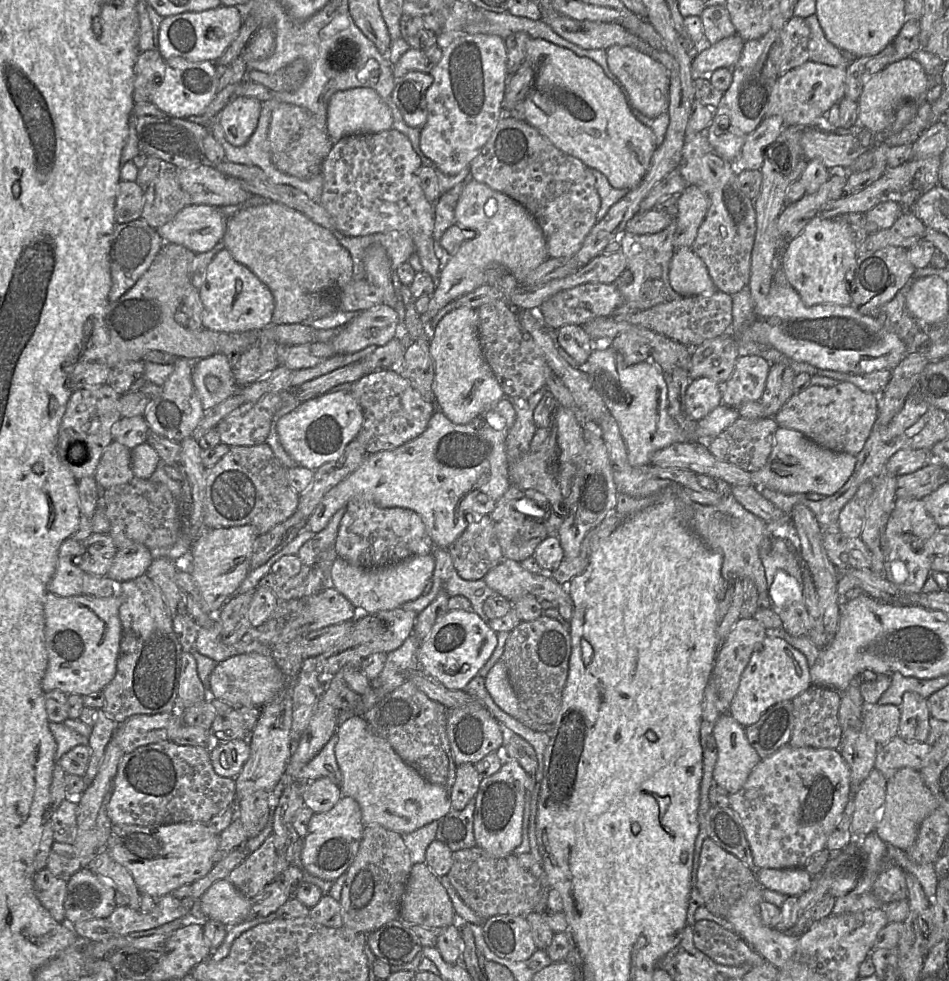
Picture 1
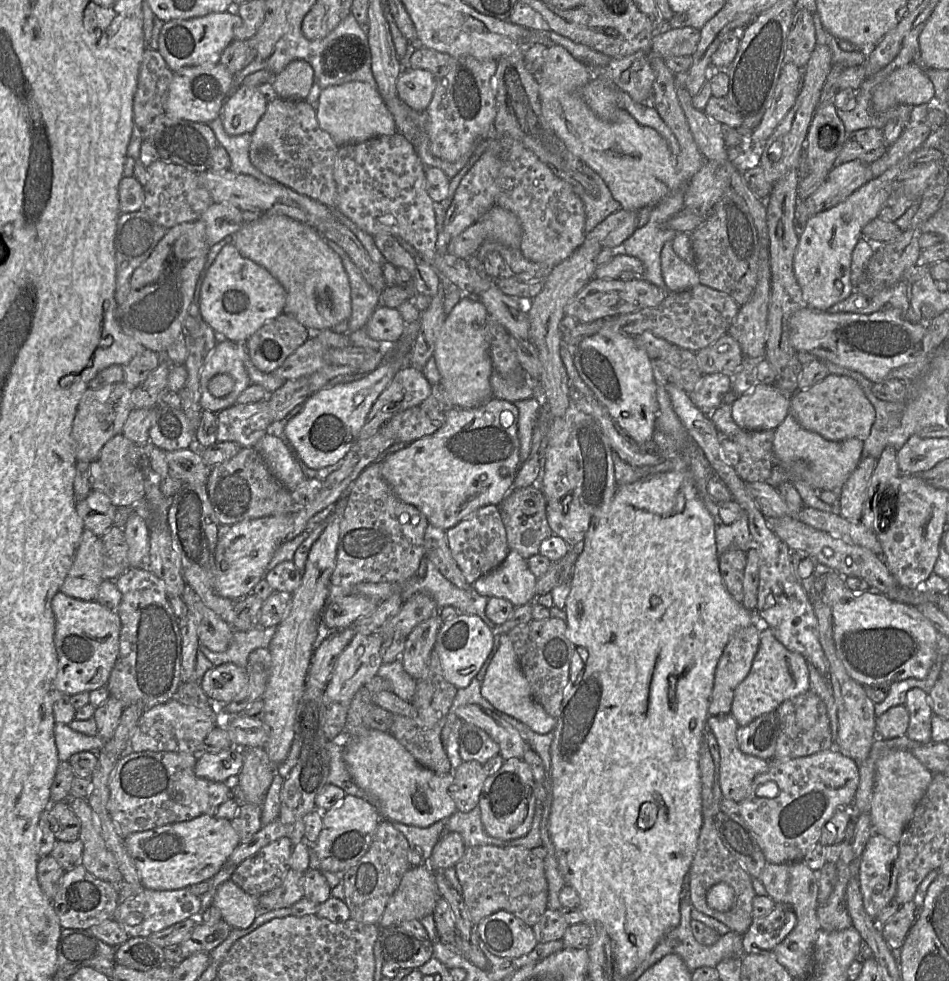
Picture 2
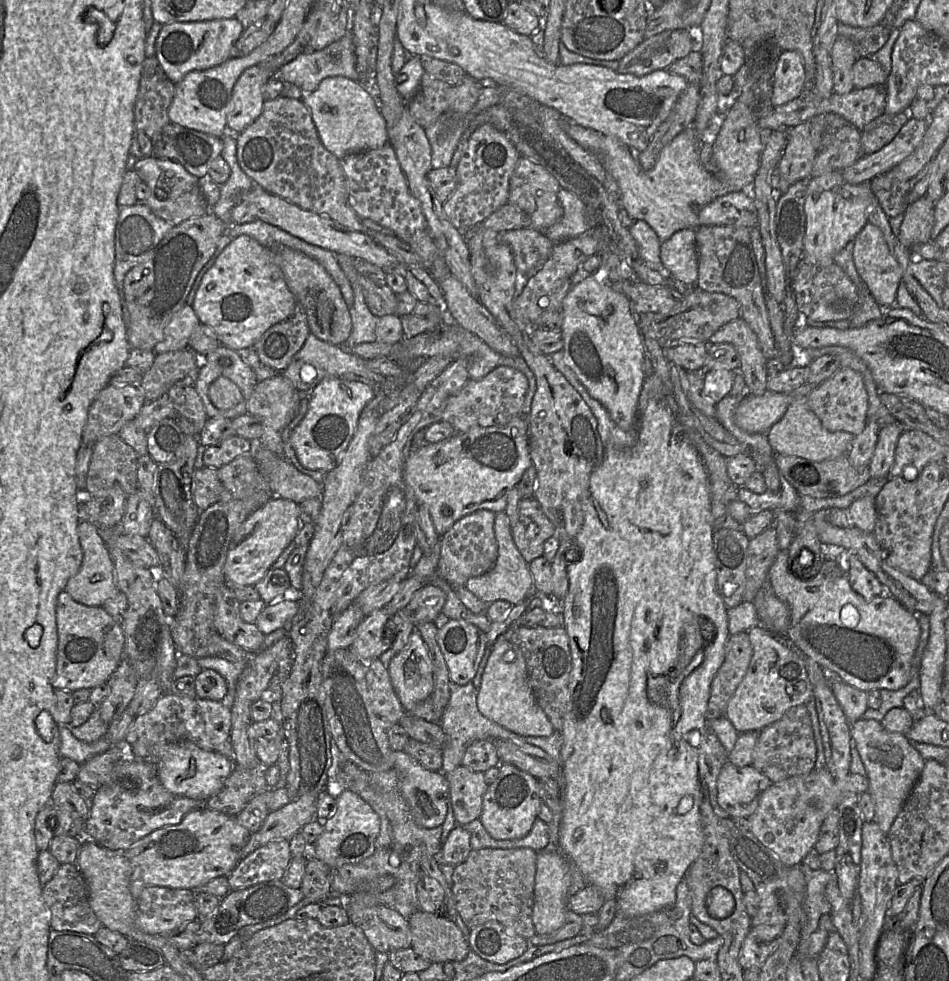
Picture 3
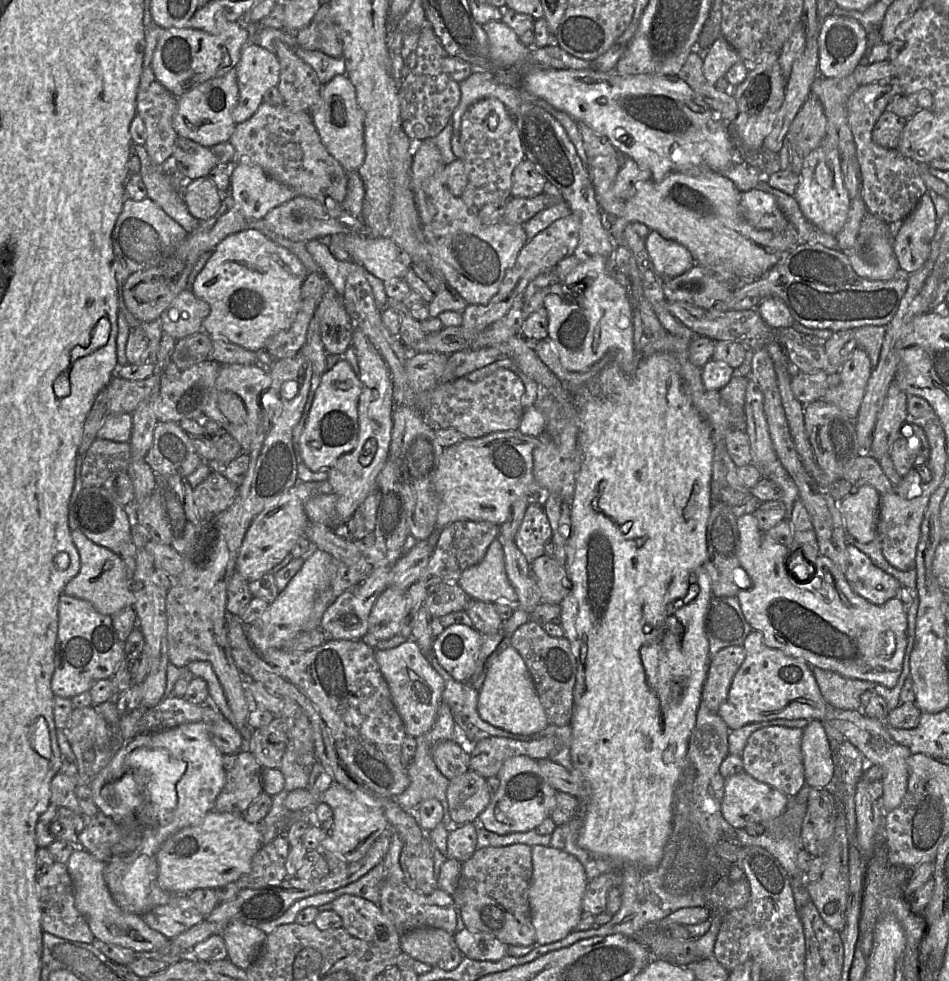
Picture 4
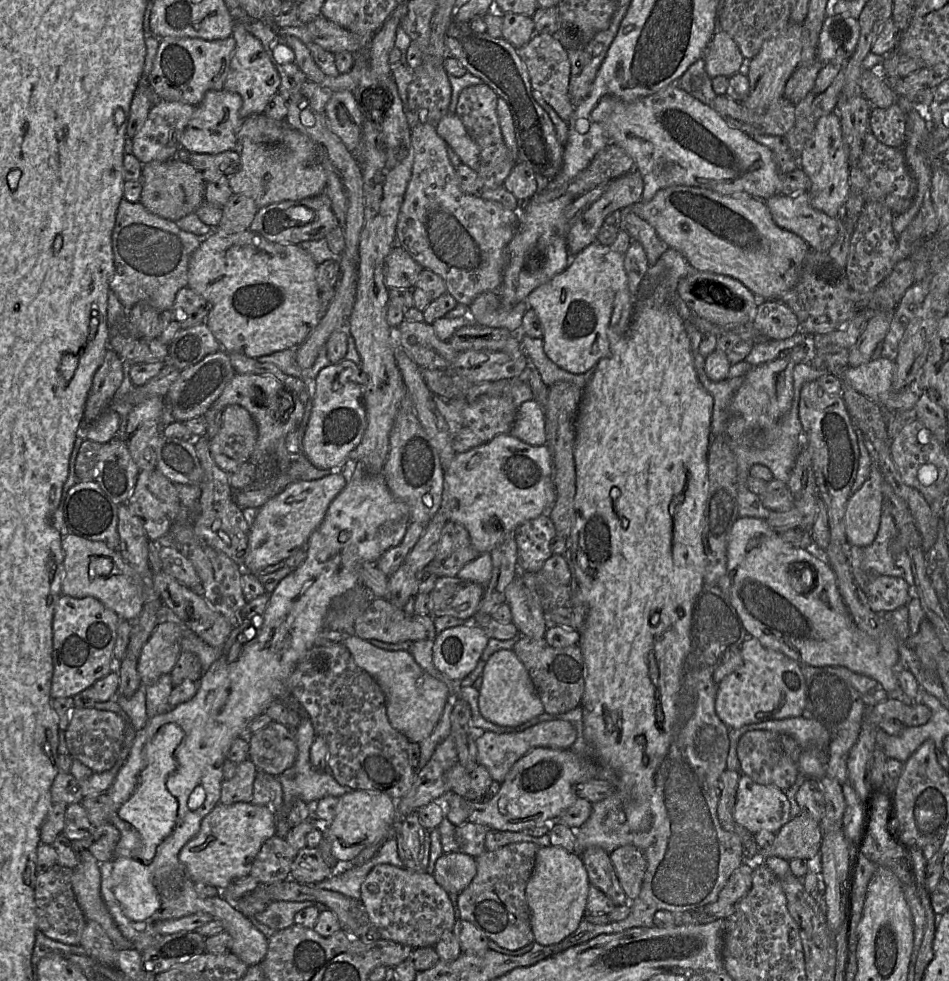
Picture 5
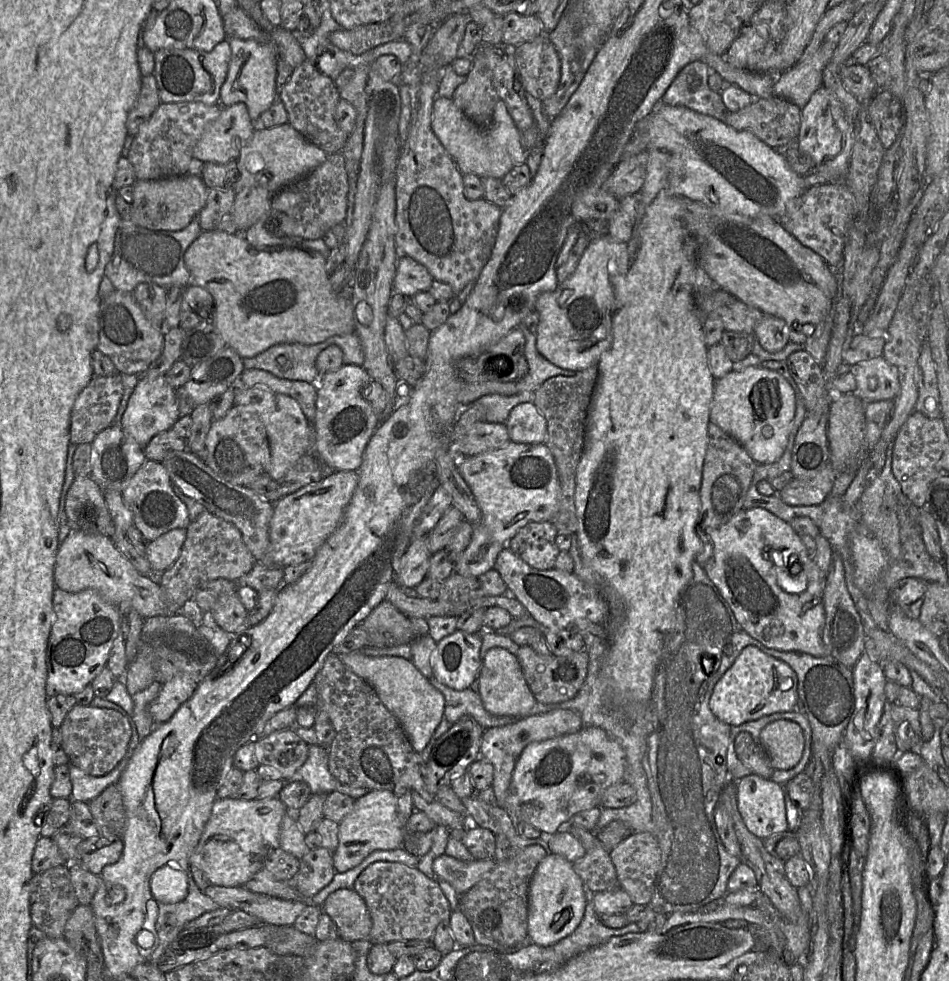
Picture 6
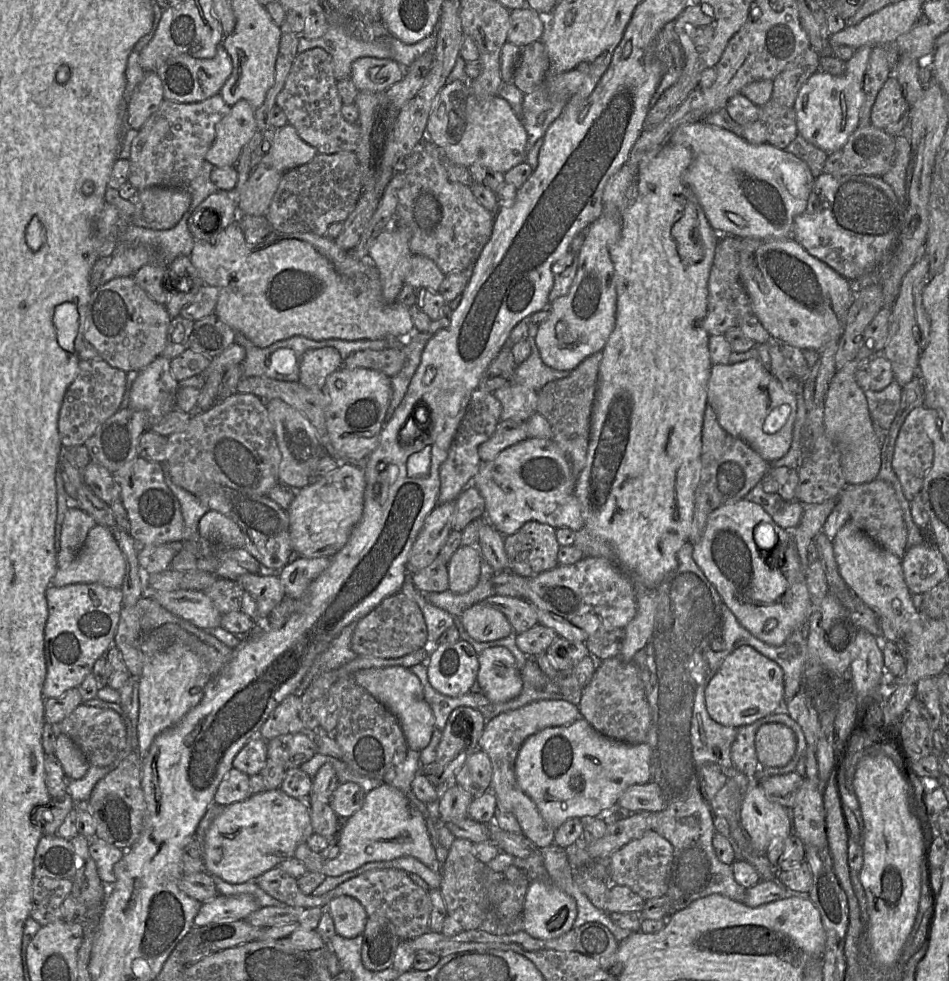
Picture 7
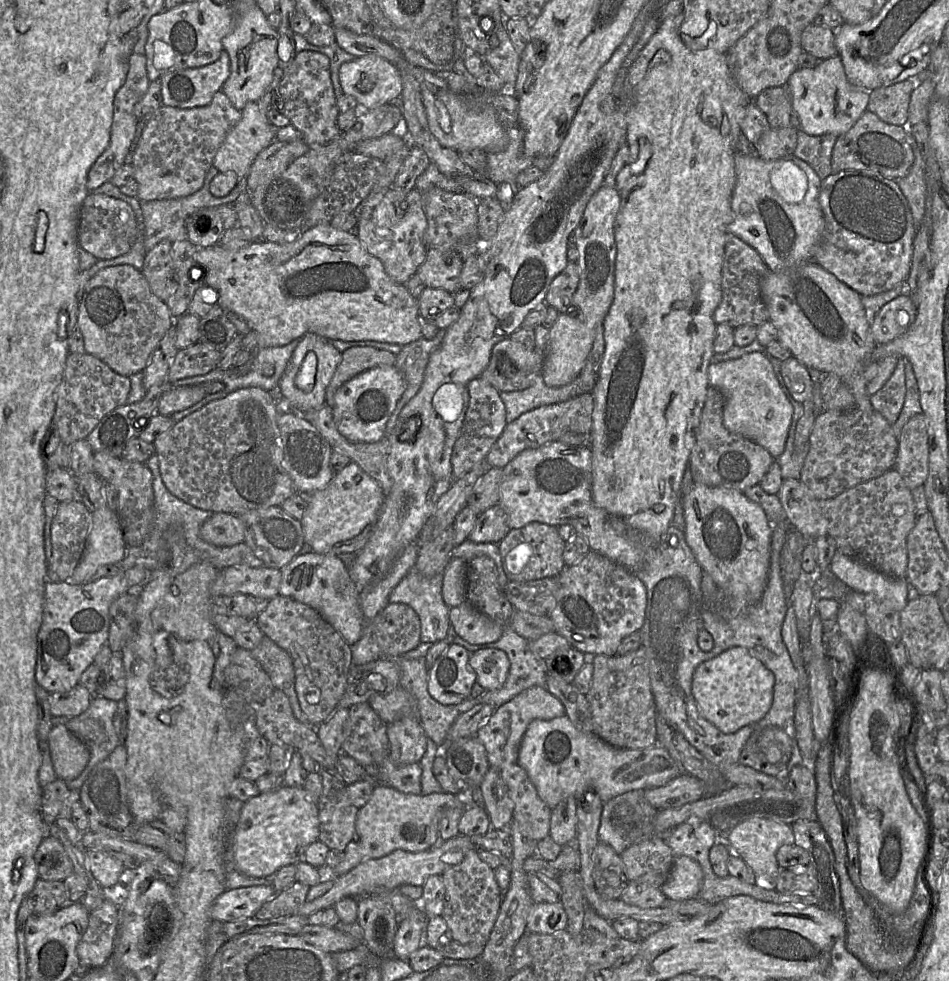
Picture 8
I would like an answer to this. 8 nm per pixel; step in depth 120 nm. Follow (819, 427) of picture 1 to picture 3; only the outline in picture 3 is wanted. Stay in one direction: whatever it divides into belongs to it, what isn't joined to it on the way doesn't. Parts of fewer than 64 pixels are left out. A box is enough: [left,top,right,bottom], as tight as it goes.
[806,368,868,434]

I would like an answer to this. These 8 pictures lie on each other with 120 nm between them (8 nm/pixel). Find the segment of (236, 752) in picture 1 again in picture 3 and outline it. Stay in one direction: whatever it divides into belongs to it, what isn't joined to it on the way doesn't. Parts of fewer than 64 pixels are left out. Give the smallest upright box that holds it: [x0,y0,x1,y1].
[157,741,234,801]

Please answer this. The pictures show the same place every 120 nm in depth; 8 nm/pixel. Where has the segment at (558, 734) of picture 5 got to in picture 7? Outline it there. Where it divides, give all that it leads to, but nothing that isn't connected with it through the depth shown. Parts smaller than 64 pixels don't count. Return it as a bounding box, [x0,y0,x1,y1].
[479,700,582,849]

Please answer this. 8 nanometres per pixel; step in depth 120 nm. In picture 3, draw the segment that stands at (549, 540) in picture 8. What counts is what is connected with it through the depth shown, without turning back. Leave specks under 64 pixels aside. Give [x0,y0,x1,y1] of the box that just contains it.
[511,497,556,563]

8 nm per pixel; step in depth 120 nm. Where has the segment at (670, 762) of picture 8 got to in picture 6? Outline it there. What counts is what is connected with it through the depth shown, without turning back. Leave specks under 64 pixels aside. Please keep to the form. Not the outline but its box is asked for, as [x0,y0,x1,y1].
[505,727,626,833]

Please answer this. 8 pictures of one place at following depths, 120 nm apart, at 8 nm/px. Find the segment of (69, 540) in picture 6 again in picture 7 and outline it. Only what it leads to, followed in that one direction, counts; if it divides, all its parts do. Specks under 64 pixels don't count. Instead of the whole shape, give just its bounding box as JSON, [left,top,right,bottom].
[51,524,222,631]

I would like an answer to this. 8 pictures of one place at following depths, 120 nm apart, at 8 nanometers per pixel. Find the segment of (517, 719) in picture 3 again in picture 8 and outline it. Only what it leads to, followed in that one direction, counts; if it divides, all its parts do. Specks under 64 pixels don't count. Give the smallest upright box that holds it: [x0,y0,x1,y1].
[469,648,510,691]

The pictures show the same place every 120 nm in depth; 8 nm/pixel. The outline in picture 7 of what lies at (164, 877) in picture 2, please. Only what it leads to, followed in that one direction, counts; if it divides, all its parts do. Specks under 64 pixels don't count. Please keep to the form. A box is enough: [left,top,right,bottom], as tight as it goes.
[204,788,313,884]

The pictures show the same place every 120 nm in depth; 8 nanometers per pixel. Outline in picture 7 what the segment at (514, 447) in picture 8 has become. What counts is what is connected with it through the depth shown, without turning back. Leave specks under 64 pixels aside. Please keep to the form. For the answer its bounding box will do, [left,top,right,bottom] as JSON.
[478,421,528,461]

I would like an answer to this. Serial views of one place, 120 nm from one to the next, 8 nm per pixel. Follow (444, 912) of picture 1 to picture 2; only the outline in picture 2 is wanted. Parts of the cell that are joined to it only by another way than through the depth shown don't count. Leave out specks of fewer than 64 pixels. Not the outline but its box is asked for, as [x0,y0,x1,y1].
[379,864,440,928]

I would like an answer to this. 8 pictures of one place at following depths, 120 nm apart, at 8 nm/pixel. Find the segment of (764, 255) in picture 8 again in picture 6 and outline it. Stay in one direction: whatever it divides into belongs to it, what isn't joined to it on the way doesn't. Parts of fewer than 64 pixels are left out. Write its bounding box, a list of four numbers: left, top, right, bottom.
[627,103,807,264]

